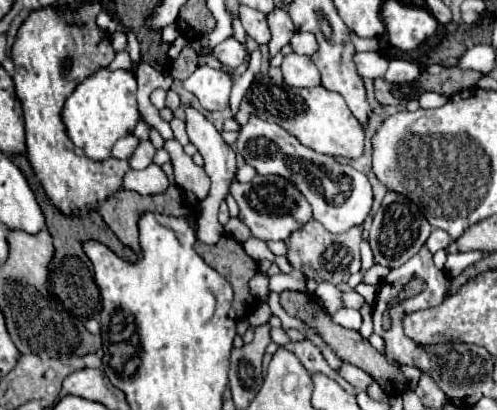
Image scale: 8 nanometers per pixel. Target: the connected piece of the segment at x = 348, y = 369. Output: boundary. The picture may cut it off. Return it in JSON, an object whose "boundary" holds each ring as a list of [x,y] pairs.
{"boundary":[[[345,364],[345,366],[339,370],[339,374],[341,374],[349,384],[353,384],[357,390],[367,390],[367,388],[373,384],[373,378],[371,378],[365,370],[361,370],[361,368],[353,366],[353,364]]]}

